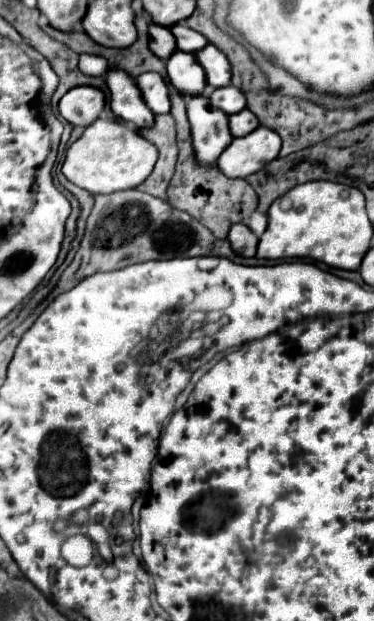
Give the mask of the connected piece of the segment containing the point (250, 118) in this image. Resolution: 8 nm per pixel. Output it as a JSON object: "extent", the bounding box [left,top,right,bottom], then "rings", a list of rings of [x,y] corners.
{"extent":[229,109,259,137],"rings":[[[243,109],[243,111],[235,113],[235,115],[229,115],[229,129],[231,129],[233,137],[249,135],[257,127],[259,127],[259,121],[249,109]]]}

